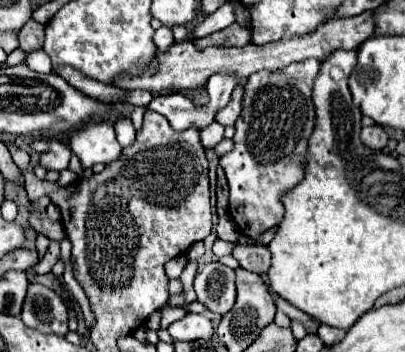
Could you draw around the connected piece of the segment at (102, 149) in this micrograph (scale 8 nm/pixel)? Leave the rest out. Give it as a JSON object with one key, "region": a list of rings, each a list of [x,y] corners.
{"region":[[[95,122],[73,132],[69,146],[79,156],[83,170],[91,168],[93,164],[111,164],[123,152],[111,122]]]}

